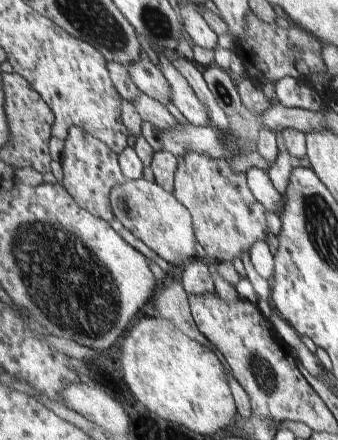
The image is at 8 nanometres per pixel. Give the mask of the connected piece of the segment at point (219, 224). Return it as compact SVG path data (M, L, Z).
M191 150L187 156L177 156L177 172L175 172L175 190L171 192L179 202L182 202L191 212L195 222L195 234L197 234L200 246L206 251L207 257L214 262L232 262L234 258L241 258L243 251L250 253L255 244L263 242L269 236L267 230L267 210L264 204L259 202L251 186L246 172L234 172L231 170L229 157L214 158L202 156Z

